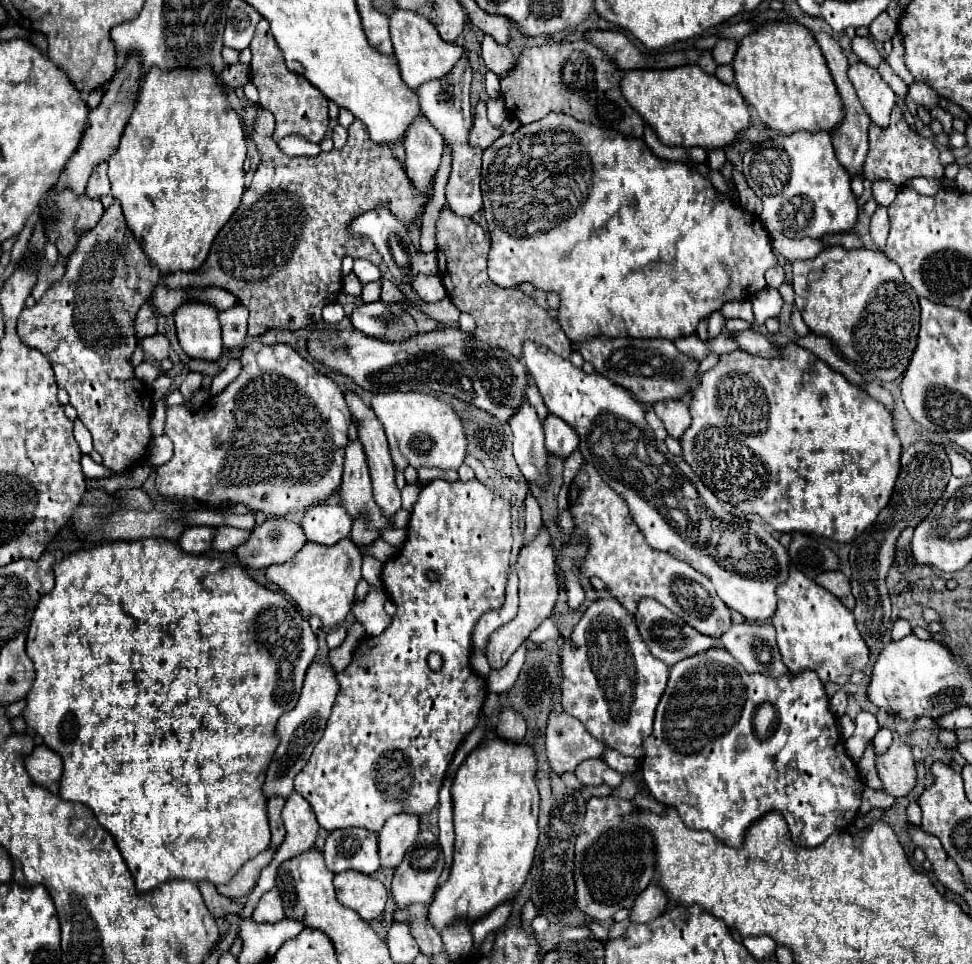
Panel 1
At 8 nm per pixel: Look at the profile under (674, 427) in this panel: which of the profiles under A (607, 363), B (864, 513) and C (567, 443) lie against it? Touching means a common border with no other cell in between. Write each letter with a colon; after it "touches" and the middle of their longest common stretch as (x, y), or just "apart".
A: touches (665, 399)
B: touches (690, 422)
C: apart

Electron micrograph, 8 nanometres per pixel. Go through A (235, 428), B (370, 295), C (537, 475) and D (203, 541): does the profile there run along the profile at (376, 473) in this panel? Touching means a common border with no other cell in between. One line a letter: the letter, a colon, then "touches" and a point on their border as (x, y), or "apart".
A: touches (348, 406)
B: apart
C: apart
D: apart

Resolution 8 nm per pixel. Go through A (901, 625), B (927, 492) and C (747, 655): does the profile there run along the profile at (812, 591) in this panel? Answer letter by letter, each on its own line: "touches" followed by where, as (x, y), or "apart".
A: apart
B: touches (859, 631)
C: touches (778, 648)

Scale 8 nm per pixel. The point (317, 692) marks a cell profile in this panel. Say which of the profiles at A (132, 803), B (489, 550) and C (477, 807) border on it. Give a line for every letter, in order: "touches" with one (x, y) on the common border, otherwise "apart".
A: touches (277, 735)
B: touches (322, 732)
C: apart

